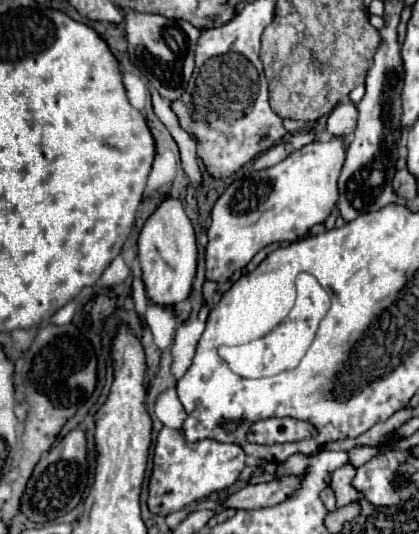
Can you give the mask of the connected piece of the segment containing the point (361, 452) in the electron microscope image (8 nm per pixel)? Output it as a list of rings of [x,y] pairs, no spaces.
[[[357,447],[349,451],[349,465],[353,467],[361,467],[363,463],[367,463],[367,459],[371,459],[371,455],[377,455],[379,449],[373,447]]]

